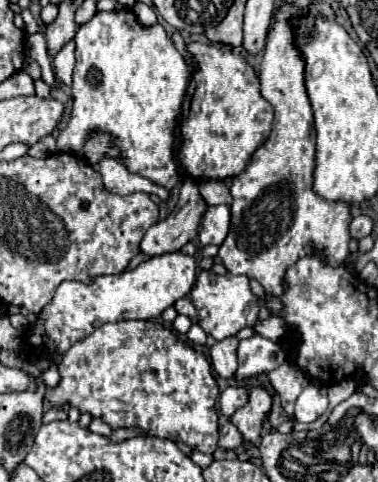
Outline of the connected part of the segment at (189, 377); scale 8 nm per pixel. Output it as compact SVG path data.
M116 321L98 327L86 339L74 343L60 359L60 385L46 389L46 399L54 405L76 405L92 417L102 417L112 429L142 427L160 439L182 441L202 453L218 449L218 415L216 399L218 385L212 377L210 363L204 353L176 337L176 333L158 321Z

